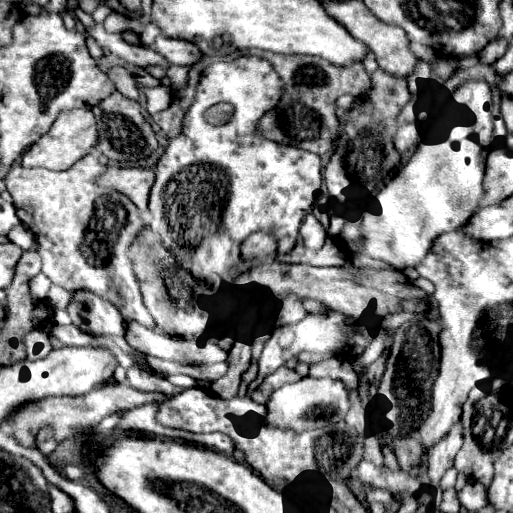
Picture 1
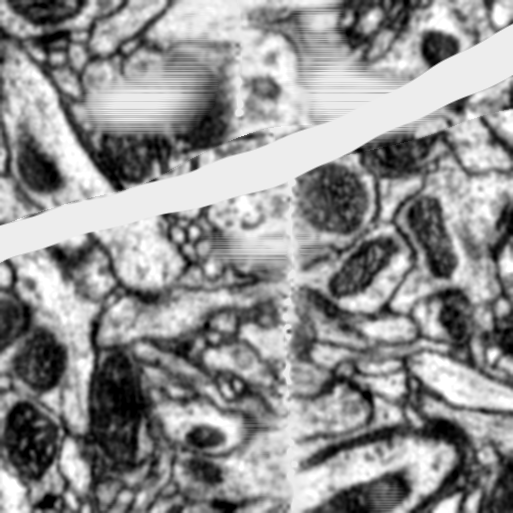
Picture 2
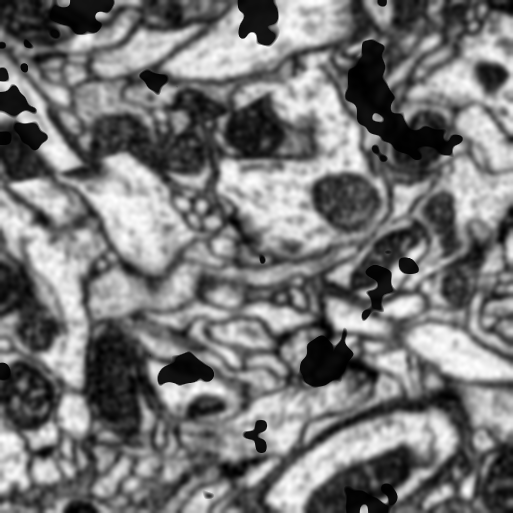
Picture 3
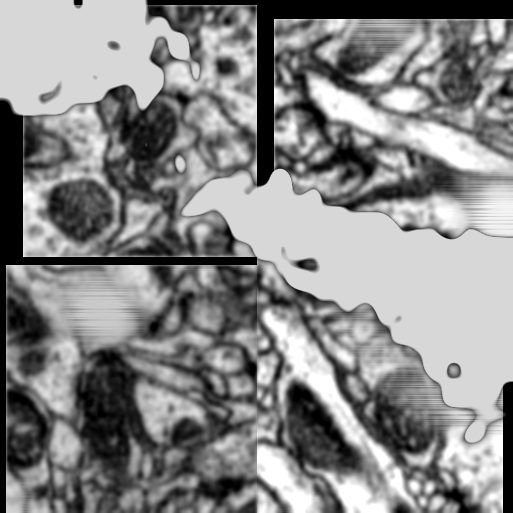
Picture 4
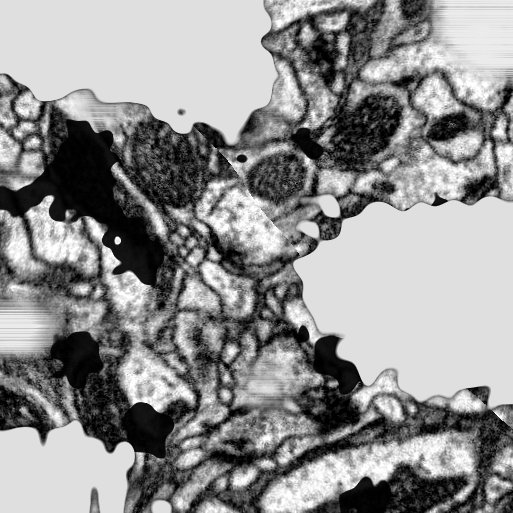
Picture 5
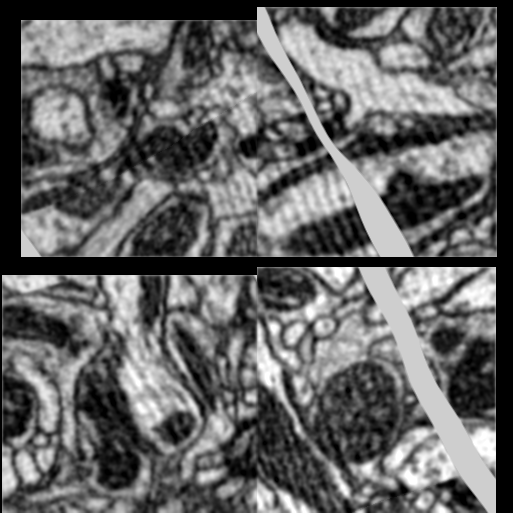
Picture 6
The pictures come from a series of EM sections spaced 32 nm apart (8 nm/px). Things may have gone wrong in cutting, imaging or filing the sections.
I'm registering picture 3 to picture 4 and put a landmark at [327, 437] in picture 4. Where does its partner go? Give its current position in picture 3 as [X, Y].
[36, 161]

